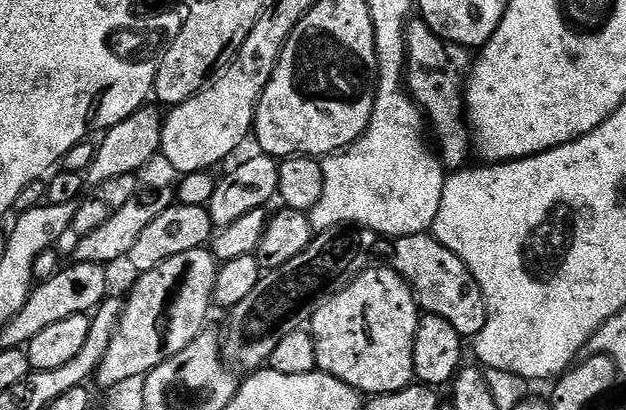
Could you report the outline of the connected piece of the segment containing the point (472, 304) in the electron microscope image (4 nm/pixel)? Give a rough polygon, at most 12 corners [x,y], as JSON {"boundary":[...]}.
{"boundary":[[422,232],[318,233],[230,309],[224,357],[262,369],[376,263],[426,315],[464,338],[485,330],[477,278]]}

